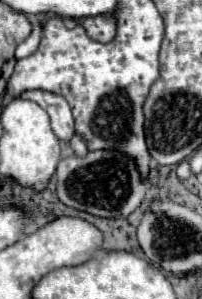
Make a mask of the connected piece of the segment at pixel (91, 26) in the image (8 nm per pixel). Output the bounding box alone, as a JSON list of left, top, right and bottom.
[83,16,117,42]

